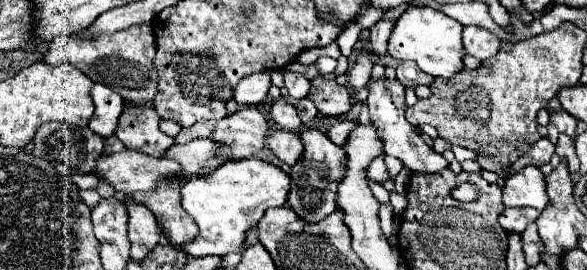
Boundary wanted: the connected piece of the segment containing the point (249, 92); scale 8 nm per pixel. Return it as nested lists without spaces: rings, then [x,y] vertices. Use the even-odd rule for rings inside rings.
[[[269,71],[251,73],[239,81],[239,85],[235,87],[233,99],[237,101],[239,107],[259,105],[267,97],[269,87],[271,87],[271,73]]]

